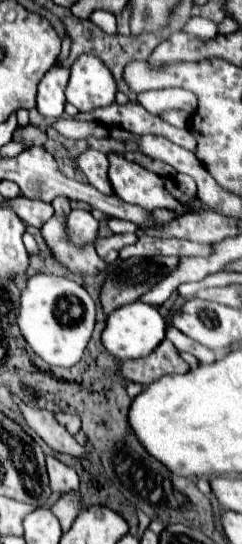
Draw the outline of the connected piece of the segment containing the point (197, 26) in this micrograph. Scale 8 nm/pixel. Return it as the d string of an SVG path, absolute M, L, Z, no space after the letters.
M196 16L196 18L192 18L192 20L186 24L184 30L186 30L188 34L192 34L192 36L210 40L210 38L214 38L214 36L218 34L218 24L212 22L212 20L208 20L208 18Z

